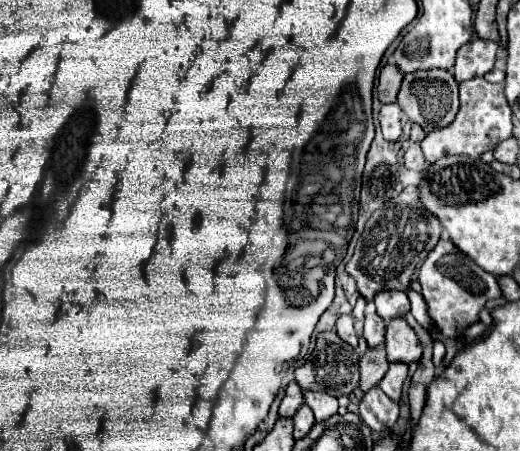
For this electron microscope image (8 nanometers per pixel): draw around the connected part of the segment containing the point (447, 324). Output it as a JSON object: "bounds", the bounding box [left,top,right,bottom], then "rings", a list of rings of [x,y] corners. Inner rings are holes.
{"bounds":[418,239,502,337],"rings":[[[440,239],[432,253],[426,257],[424,265],[418,271],[418,281],[428,305],[428,315],[446,337],[460,335],[470,323],[478,321],[478,313],[488,299],[502,295],[494,275],[480,269],[472,259],[462,255],[452,241],[444,239]]]}

